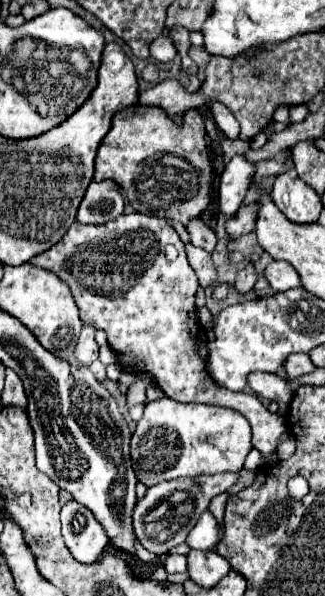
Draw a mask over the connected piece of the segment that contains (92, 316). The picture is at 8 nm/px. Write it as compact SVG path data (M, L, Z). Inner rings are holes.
M144 213L120 215L118 219L108 221L104 225L82 225L74 221L66 231L66 235L54 247L50 247L50 251L44 251L42 255L34 257L30 263L46 271L52 271L70 287L80 309L80 319L84 323L96 323L98 329L106 331L108 343L112 349L116 349L122 355L124 367L136 369L138 373L146 371L164 389L164 393L176 401L208 403L208 405L220 405L240 411L252 425L252 445L264 455L268 463L278 463L276 447L280 435L286 431L286 423L276 413L270 413L256 395L244 391L242 393L226 391L226 387L216 385L206 373L208 347L206 347L206 339L200 339L202 329L196 321L196 305L194 305L198 279L186 259L184 243L174 231L170 221ZM168 243L172 243L178 249L178 257L174 261L166 261L164 257L164 247Z

